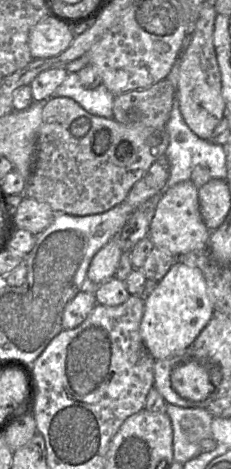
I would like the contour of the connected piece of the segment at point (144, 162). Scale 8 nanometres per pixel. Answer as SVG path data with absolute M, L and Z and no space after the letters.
M50 97L43 106L32 172L24 195L47 203L55 213L100 214L125 201L132 187L169 145L166 129L125 125L88 113L67 97Z

